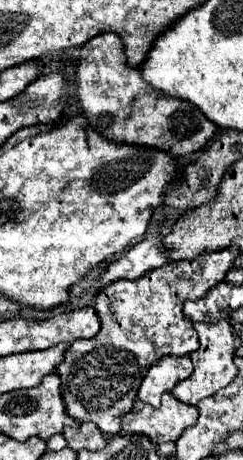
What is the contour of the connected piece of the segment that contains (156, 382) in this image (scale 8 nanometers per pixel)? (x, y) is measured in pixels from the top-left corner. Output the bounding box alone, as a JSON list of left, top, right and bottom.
[139,357,193,407]

